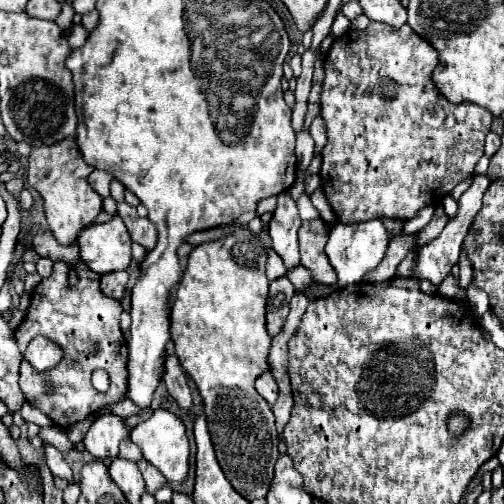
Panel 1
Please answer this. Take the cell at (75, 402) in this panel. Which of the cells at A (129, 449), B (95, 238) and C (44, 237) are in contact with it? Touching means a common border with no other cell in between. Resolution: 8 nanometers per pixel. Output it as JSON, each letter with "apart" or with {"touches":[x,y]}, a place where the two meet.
{"A":"apart","B":{"touches":[88,267]},"C":{"touches":[66,261]}}

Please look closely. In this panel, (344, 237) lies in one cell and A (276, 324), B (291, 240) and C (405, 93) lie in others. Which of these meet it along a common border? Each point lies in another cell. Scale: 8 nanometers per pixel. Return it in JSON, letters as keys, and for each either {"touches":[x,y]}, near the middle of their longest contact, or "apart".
{"A":"apart","B":"apart","C":{"touches":[357,221]}}

